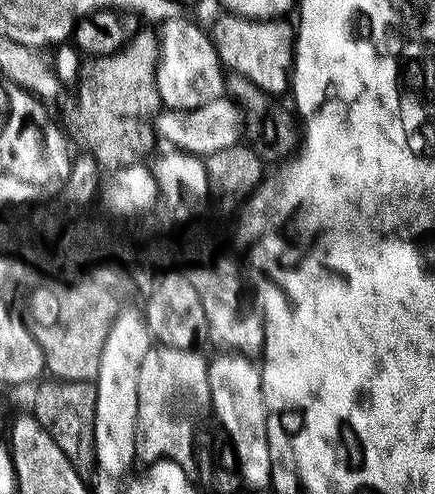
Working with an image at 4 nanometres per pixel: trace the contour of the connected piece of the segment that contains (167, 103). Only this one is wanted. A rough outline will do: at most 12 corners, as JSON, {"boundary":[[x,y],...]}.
{"boundary":[[199,23],[158,30],[155,85],[165,109],[225,93],[219,49]]}

